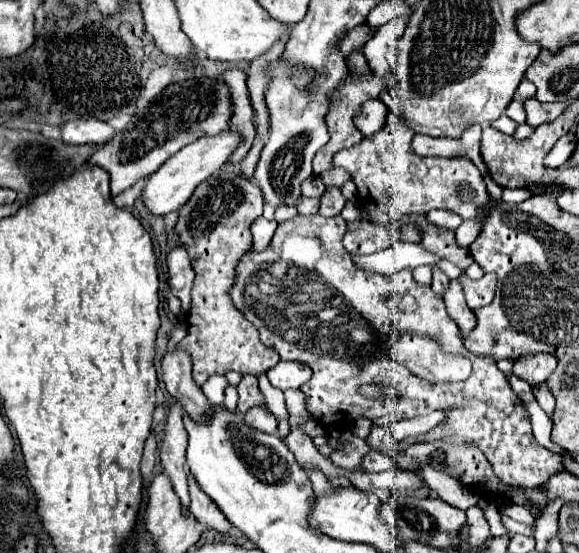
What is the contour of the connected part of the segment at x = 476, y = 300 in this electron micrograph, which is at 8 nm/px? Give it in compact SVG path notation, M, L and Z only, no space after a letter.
M486 273L483 278L472 282L470 278L464 278L464 274L462 274L460 276L460 284L464 288L466 304L470 306L470 310L476 310L476 308L482 308L482 306L492 302L494 290L496 290L497 277L494 273Z

